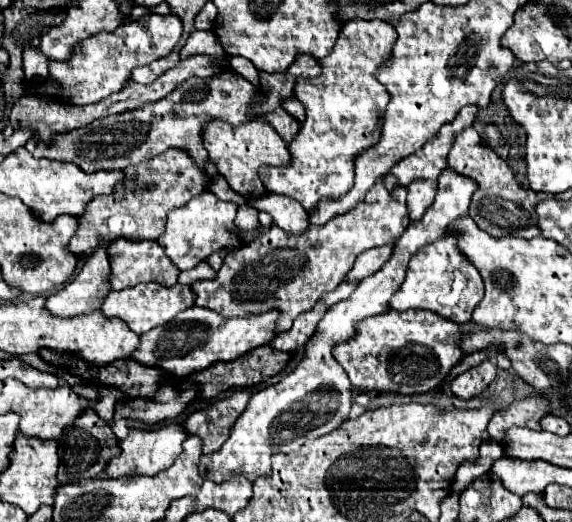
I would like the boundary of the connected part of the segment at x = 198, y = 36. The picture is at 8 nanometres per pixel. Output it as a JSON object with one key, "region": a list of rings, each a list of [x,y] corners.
{"region":[[[195,30],[190,34],[186,47],[180,50],[181,59],[189,56],[205,54],[215,57],[226,57],[226,53],[222,51],[222,47],[218,47],[218,39],[211,30]]]}

